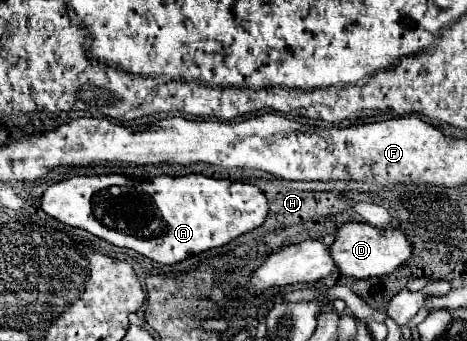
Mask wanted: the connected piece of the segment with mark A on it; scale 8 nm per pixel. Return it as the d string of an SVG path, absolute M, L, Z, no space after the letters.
M102 174L76 176L50 186L42 196L42 210L64 224L82 228L114 246L136 250L138 254L160 264L178 264L188 256L224 246L230 240L262 226L268 216L268 198L258 186L232 180L216 180L202 174L188 174L178 178L158 176L152 180L132 180L120 174Z

